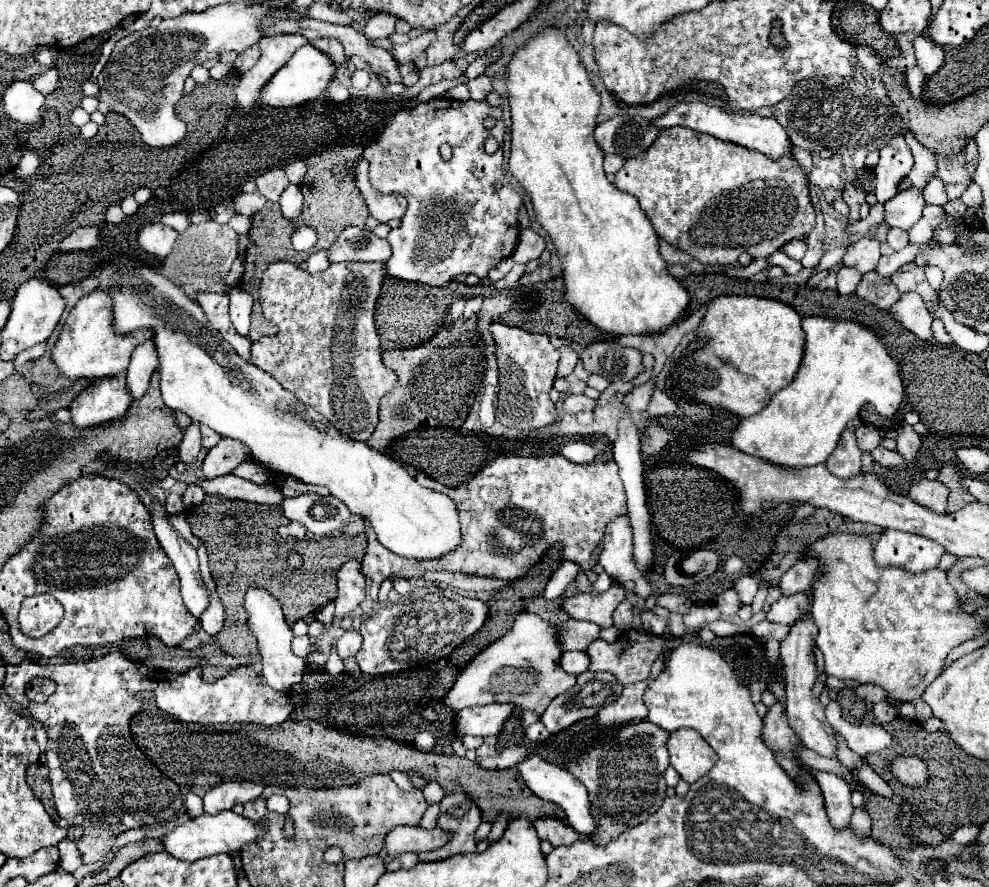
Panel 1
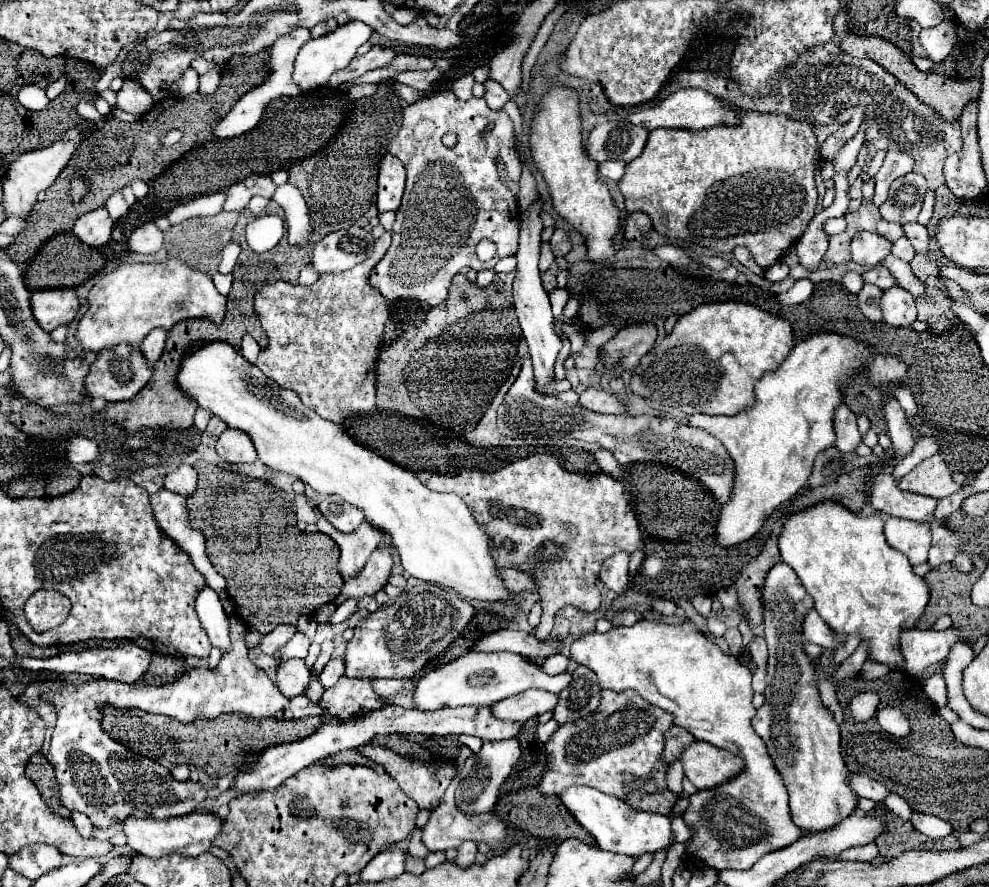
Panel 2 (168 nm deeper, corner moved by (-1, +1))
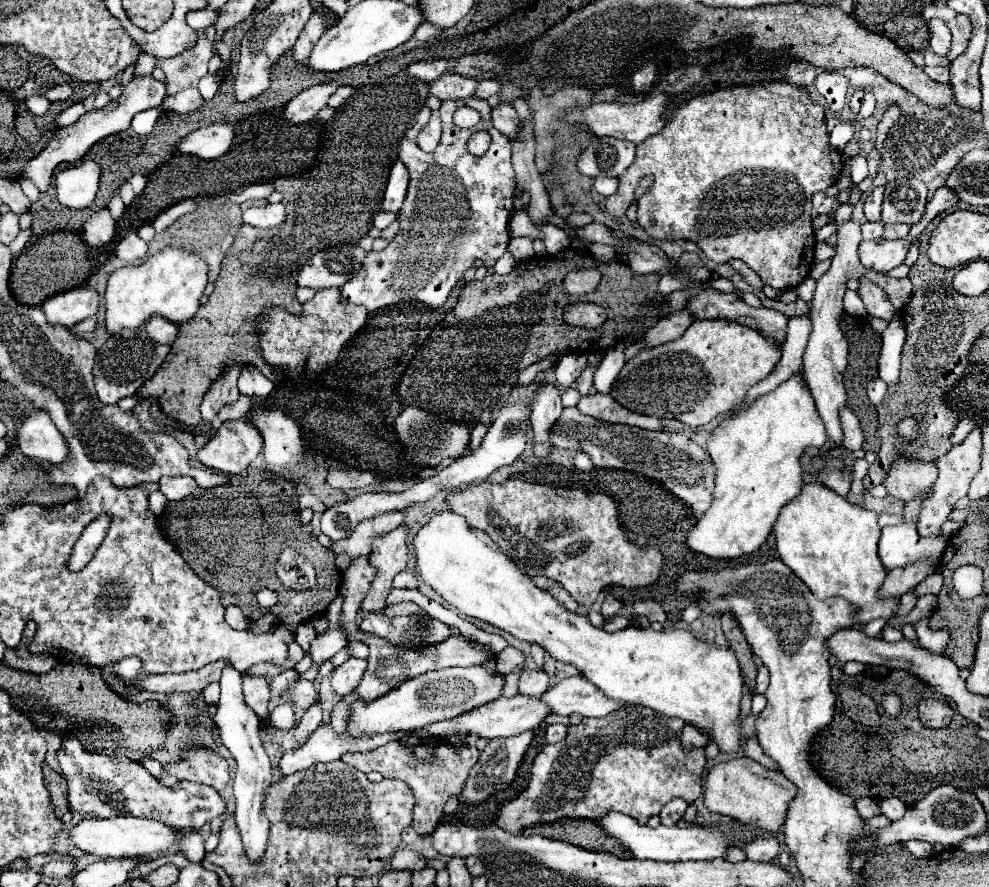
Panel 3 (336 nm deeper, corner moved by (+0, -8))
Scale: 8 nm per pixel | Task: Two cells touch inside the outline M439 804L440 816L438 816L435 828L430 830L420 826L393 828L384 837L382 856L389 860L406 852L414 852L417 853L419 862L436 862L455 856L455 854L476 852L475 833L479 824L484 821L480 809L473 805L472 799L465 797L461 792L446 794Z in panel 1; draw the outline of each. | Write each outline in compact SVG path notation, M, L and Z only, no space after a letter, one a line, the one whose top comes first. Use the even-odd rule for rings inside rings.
M461 792L445 795L440 804L436 827L449 835L448 843L436 850L417 853L419 862L436 862L455 854L476 852L476 830L484 820L480 809Z
M398 826L385 835L382 856L389 860L406 852L436 850L448 840L449 835L437 827L429 830L420 826Z

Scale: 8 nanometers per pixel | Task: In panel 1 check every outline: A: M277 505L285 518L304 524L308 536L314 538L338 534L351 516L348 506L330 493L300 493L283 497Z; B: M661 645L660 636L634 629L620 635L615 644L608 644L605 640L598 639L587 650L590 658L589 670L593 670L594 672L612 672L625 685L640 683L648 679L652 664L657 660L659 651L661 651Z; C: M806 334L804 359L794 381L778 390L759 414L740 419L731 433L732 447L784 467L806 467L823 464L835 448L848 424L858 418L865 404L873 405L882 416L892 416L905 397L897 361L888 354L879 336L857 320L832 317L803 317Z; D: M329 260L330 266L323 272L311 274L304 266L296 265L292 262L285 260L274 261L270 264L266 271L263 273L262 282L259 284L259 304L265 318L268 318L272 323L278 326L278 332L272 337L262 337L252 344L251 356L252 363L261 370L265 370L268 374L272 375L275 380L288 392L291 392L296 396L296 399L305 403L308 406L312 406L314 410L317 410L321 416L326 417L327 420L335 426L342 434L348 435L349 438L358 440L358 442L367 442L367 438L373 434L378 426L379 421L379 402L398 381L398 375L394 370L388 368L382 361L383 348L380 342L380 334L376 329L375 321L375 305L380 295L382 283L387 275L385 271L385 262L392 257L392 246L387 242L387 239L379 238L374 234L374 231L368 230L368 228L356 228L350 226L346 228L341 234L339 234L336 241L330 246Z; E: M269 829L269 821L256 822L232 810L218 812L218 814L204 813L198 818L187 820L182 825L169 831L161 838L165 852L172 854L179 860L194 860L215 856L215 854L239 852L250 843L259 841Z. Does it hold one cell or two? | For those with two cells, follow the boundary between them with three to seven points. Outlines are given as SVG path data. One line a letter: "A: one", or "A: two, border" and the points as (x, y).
A: one
B: one
C: one
D: two, border (331, 263), (344, 260), (359, 260), (377, 261), (384, 264)
E: one

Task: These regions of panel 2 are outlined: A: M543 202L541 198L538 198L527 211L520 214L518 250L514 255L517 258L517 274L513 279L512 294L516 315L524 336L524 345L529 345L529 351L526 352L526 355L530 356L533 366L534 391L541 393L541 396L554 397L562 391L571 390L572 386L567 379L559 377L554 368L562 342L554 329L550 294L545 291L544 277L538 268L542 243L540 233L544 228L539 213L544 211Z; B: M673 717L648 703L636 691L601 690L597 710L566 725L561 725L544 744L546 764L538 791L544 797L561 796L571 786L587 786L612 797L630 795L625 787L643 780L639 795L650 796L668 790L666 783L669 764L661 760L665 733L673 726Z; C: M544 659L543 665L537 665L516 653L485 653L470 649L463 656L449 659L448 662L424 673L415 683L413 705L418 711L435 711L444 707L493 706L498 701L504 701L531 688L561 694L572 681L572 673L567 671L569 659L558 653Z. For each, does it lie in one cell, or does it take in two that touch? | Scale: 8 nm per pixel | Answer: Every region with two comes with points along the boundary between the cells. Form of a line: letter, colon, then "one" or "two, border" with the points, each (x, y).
A: one
B: one
C: two, border (540, 665), (540, 668), (549, 675), (566, 671)

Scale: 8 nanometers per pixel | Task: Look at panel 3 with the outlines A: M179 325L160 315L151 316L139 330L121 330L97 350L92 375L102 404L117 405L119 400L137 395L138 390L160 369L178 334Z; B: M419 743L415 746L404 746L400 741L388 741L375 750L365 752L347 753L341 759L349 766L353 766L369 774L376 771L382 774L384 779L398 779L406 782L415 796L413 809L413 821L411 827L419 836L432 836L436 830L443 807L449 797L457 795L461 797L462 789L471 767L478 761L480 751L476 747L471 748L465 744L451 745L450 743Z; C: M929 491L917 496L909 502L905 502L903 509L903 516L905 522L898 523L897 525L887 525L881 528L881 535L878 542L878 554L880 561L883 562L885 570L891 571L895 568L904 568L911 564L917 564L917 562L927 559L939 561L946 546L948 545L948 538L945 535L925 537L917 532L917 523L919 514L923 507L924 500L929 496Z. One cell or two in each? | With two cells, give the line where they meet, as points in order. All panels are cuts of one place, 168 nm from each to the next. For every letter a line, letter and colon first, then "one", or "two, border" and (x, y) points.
A: two, border (143, 326), (147, 336), (153, 342), (170, 346)
B: one
C: one

